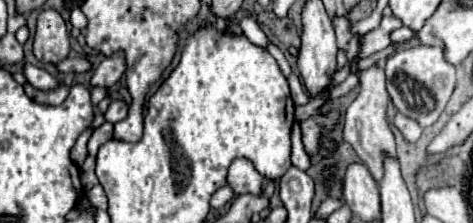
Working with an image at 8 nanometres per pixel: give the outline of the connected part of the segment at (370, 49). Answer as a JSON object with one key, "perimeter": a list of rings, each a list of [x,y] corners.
{"perimeter":[[[382,17],[382,23],[378,29],[362,35],[362,49],[358,49],[358,59],[370,57],[372,53],[386,49],[390,45],[390,31],[400,25],[402,23],[396,17]]]}

